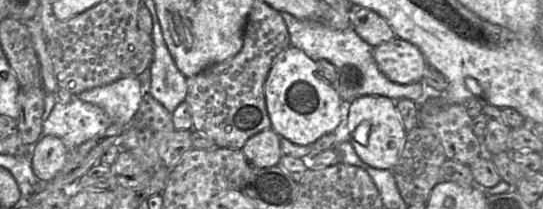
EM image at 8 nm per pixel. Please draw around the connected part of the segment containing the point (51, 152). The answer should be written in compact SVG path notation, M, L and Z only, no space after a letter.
M47 135L40 139L32 157L35 175L40 180L51 180L62 169L68 151L63 141L57 136Z

